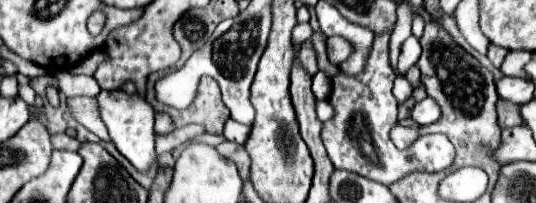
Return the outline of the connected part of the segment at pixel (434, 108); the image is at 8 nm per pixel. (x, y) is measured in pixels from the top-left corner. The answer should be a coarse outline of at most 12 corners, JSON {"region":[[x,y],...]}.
{"region":[[430,96],[418,102],[412,118],[420,124],[440,120],[440,106]]}

